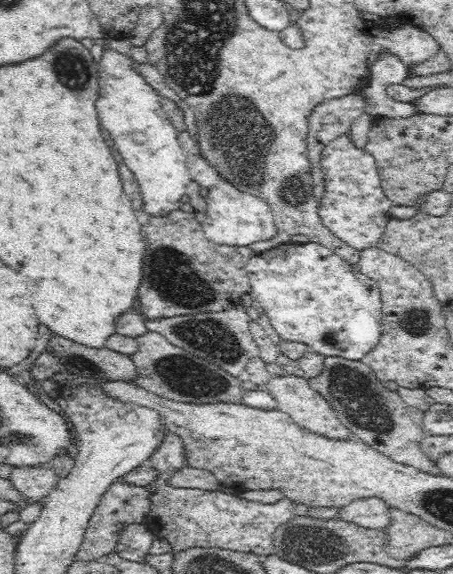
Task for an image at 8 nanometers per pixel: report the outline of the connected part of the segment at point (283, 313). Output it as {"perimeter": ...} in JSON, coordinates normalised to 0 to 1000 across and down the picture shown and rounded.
{"perimeter":[[[623,418],[623,422],[589,437],[576,437],[576,441],[563,441],[550,455],[545,455],[543,470],[550,483],[550,493],[554,502],[550,514],[554,521],[565,521],[581,535],[581,542],[587,544],[594,552],[594,561],[605,570],[605,575],[614,580],[620,592],[634,591],[638,594],[664,594],[684,601],[684,608],[713,620],[731,618],[740,622],[755,622],[757,625],[777,625],[779,629],[792,629],[810,611],[823,608],[823,601],[837,594],[841,587],[841,516],[828,488],[810,483],[797,474],[779,470],[779,463],[764,456],[757,449],[740,444],[733,436],[700,422],[682,422],[673,425],[647,425],[638,418]]]}

